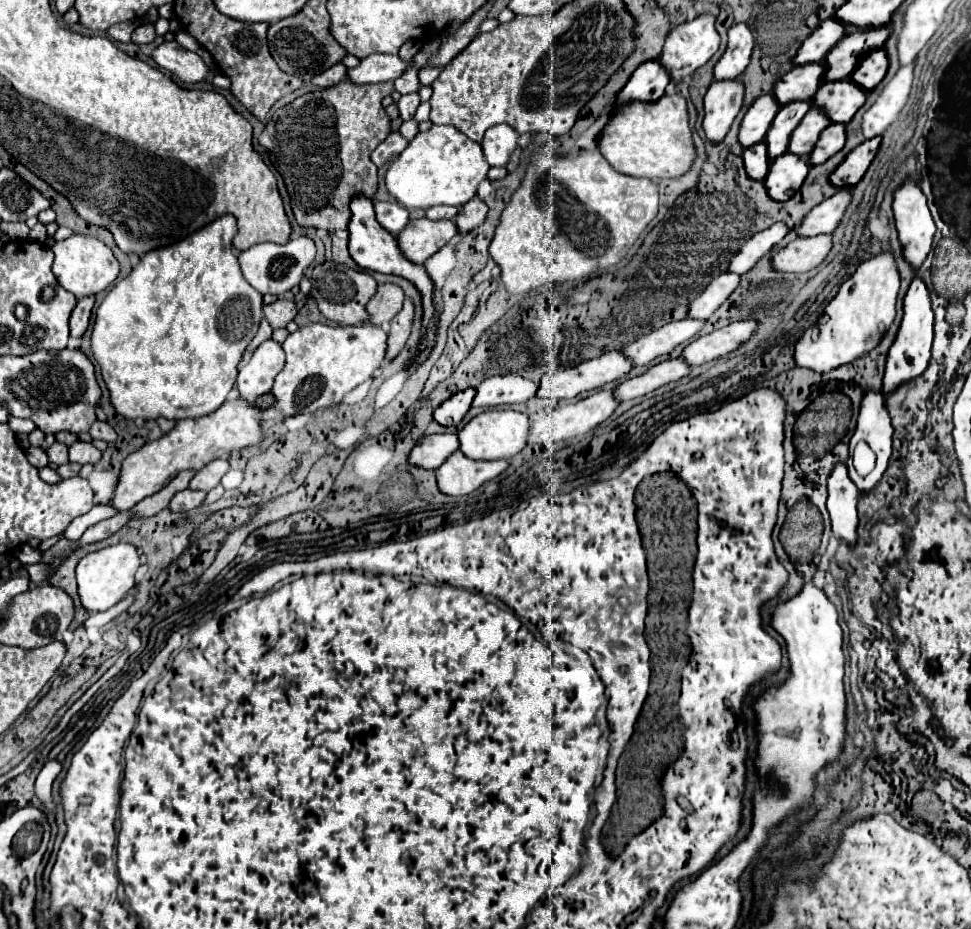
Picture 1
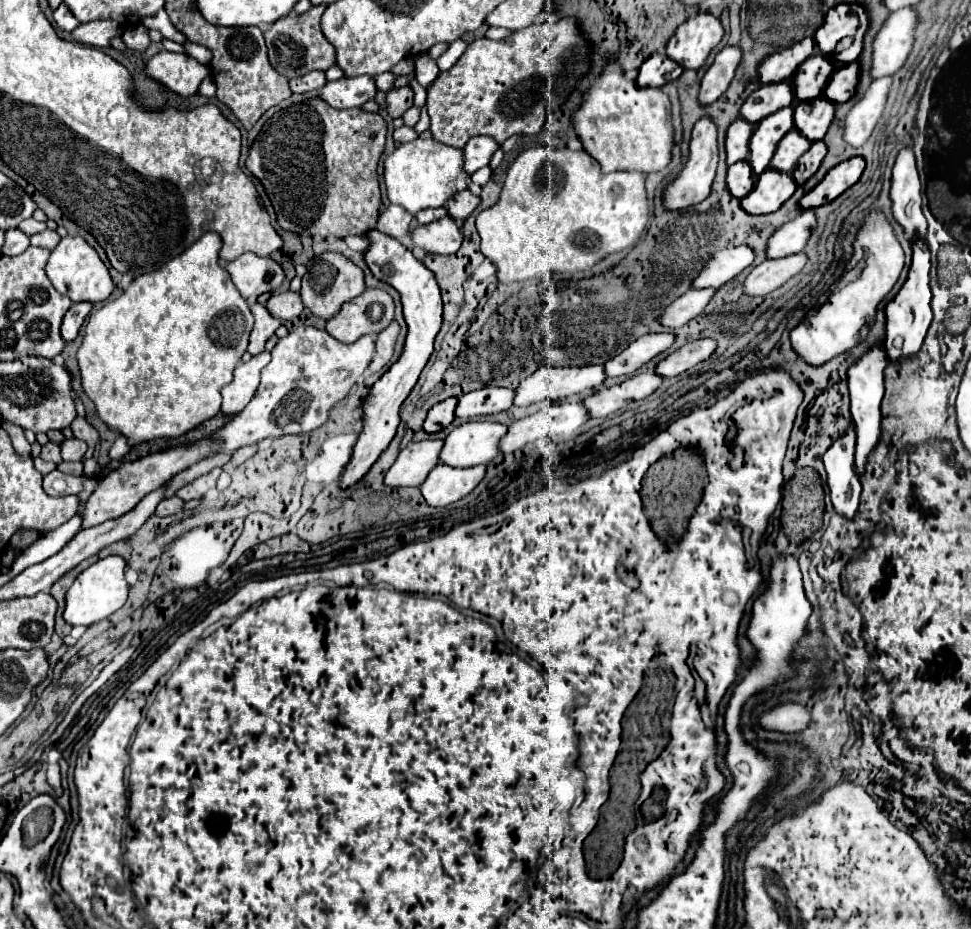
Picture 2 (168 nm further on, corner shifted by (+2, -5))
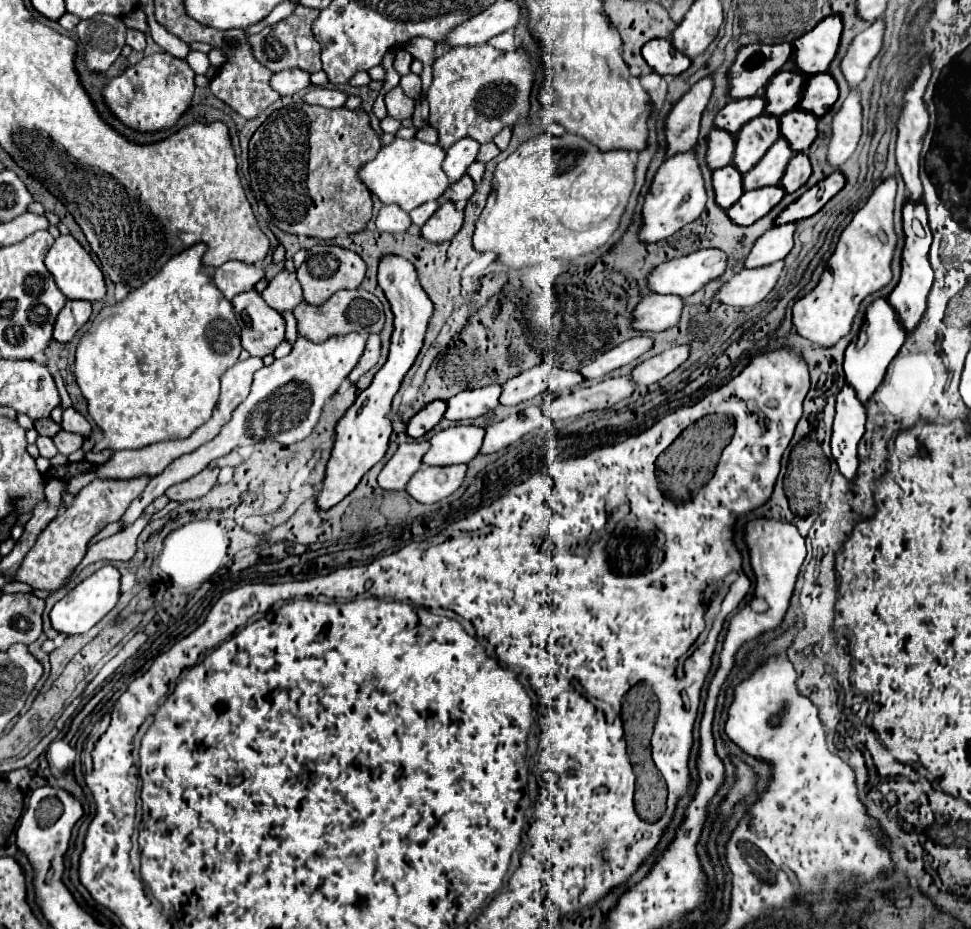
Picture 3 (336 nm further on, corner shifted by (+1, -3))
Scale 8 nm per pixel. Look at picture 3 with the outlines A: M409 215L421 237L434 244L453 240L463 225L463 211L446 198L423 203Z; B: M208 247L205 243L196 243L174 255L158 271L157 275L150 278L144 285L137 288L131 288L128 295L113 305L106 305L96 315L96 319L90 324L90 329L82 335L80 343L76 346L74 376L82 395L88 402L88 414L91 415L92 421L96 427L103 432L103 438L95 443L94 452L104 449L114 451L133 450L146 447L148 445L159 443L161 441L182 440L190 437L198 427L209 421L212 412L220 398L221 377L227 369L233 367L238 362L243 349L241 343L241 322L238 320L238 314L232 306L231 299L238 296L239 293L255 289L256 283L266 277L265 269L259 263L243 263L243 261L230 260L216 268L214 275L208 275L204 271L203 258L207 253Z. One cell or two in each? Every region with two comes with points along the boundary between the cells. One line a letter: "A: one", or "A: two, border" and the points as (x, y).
A: two, border (441, 200), (436, 212), (419, 230)
B: two, border (213, 275), (213, 282), (230, 300)

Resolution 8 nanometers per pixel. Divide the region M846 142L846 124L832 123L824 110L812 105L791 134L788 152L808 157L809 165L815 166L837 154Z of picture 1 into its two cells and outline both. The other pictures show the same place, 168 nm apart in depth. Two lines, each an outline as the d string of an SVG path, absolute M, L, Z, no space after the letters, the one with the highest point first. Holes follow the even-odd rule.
M812 105L811 110L805 114L799 126L796 126L795 131L791 134L788 152L800 157L808 157L819 141L823 130L826 130L830 124L832 122L824 110L820 109L819 106Z
M832 123L819 137L815 148L808 156L809 165L819 165L837 154L847 142L846 124Z

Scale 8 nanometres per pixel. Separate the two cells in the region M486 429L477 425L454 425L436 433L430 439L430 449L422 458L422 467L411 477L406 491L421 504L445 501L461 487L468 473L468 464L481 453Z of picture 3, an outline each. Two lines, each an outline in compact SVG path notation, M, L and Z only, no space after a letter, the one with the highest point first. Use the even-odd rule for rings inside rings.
M454 425L430 439L430 449L422 462L428 466L447 467L467 464L481 453L486 429L477 425Z
M422 464L408 482L406 491L421 504L443 502L464 483L468 466L458 464L440 467Z

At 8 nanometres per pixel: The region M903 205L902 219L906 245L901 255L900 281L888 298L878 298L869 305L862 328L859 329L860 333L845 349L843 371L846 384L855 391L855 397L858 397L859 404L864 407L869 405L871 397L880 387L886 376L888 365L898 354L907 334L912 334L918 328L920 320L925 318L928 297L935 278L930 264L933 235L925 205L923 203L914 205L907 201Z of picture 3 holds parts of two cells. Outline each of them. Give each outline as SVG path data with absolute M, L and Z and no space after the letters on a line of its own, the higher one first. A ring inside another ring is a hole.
M907 201L903 205L902 219L906 245L904 245L901 255L902 273L898 285L889 294L887 300L892 309L894 309L903 332L912 334L918 328L920 320L925 318L929 293L934 283L935 274L930 264L933 235L928 223L925 205L923 203L914 205Z
M878 298L869 305L863 319L860 333L845 349L843 371L846 384L855 391L859 404L864 407L869 405L871 397L877 392L878 387L886 376L888 365L894 360L899 349L905 342L907 333L903 332L899 319L889 305L887 298Z

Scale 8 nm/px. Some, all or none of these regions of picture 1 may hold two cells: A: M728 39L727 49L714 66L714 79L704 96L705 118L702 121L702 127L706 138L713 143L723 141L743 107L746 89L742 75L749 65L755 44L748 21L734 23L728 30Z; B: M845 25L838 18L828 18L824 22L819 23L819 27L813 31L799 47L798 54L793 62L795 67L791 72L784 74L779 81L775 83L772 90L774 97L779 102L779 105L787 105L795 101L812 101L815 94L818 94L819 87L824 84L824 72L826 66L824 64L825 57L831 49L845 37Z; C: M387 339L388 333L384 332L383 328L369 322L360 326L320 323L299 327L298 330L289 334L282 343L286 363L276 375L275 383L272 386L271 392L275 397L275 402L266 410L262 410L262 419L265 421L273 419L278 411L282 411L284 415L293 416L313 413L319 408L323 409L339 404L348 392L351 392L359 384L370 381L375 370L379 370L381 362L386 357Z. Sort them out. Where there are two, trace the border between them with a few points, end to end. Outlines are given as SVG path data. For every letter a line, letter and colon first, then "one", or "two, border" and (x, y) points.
A: two, border (741, 77), (727, 79), (714, 79)
B: two, border (823, 63), (814, 61), (796, 65)
C: one

